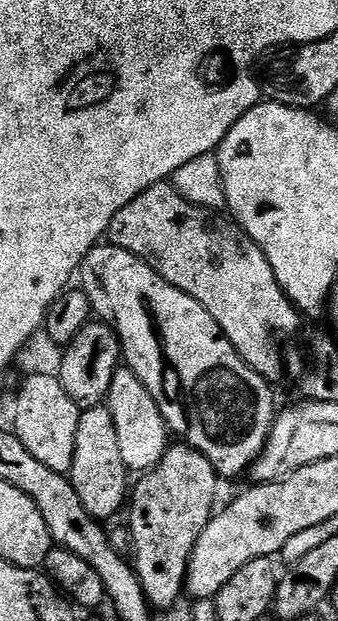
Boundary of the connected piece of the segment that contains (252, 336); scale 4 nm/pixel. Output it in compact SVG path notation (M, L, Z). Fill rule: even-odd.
M162 183L131 199L131 203L127 203L127 207L111 219L107 237L112 244L143 258L155 272L167 279L167 283L171 283L171 287L179 287L179 291L191 295L195 303L203 303L203 307L207 307L207 315L219 323L225 338L258 375L270 383L276 383L281 373L283 377L283 349L277 346L273 337L296 331L299 310L289 302L283 287L279 287L279 279L275 279L275 271L271 271L267 255L263 255L261 248L236 221L224 212L191 204L172 184Z

